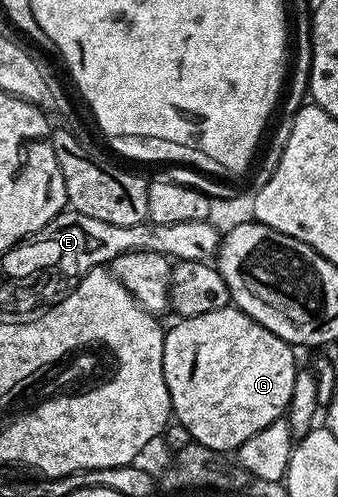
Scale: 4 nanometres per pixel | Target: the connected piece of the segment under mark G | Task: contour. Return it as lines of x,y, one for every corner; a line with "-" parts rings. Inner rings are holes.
226,307
223,309
212,309
207,315
199,315
198,317
186,317
176,322
178,325
171,328
165,334
165,346
163,347
163,375
167,383
167,391
169,398
173,404
172,416
175,418
176,424
182,425
190,438
196,444
203,447
211,447
215,451
228,454
230,451
236,451
240,445
247,443
247,439
251,439
251,435
259,435
259,431
263,431
263,427
271,427
271,423
282,420
286,416
286,410
291,403
292,388
295,385
295,379
299,368
299,362
295,354
294,346
288,345
283,339
279,339
279,335
275,335
271,331
267,331
267,327
263,327
259,323
255,323
255,319
251,319
243,311
239,311
236,307

